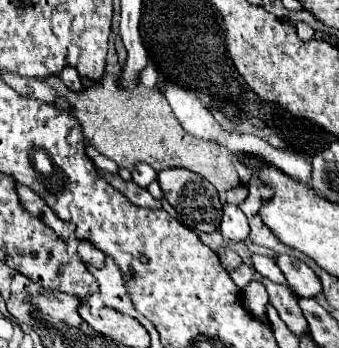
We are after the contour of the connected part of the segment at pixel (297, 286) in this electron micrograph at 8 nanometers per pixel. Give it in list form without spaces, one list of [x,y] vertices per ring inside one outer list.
[[[279,256],[277,258],[277,266],[281,268],[281,272],[287,278],[287,284],[291,286],[291,290],[301,296],[301,298],[315,298],[317,294],[321,294],[321,280],[319,276],[301,260],[293,258],[293,256]]]

